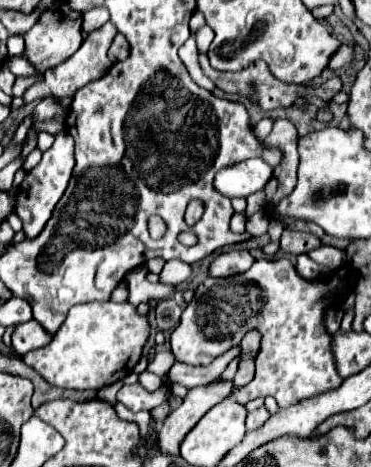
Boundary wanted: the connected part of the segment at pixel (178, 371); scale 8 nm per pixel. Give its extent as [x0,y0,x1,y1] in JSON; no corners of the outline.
[168,347,240,389]

